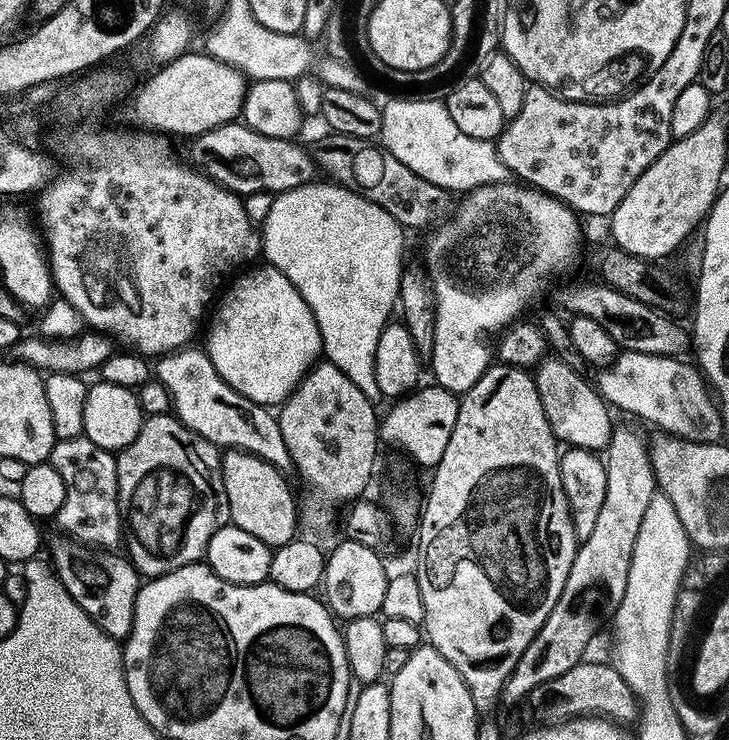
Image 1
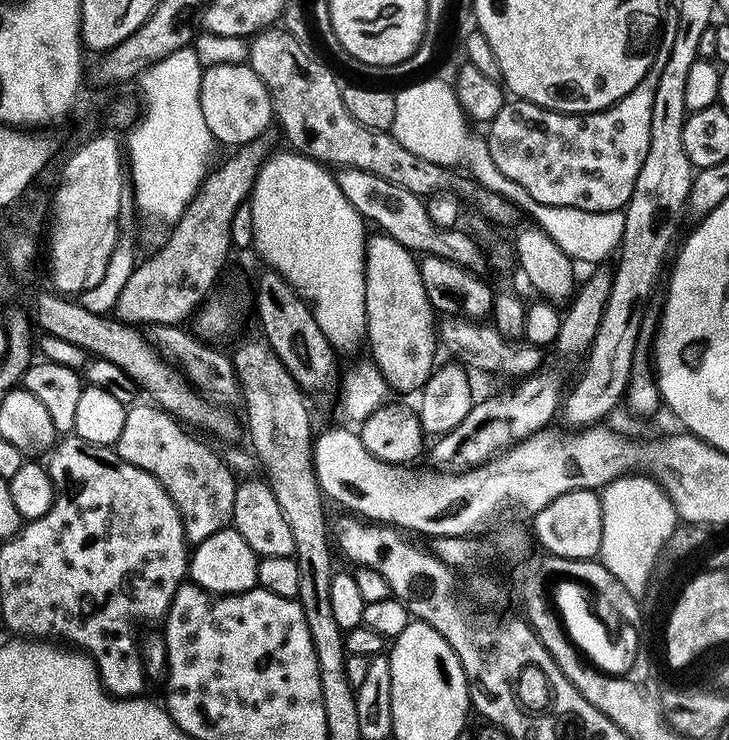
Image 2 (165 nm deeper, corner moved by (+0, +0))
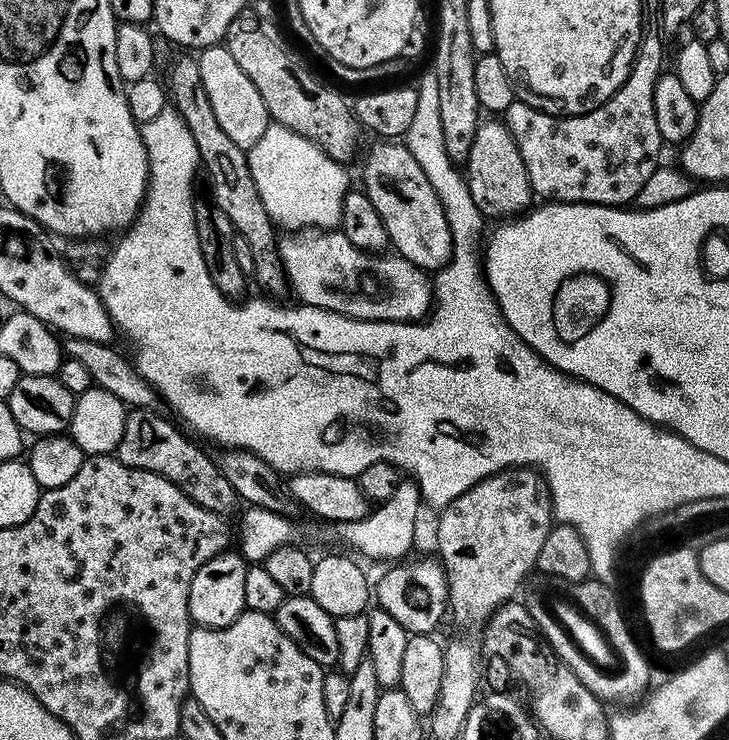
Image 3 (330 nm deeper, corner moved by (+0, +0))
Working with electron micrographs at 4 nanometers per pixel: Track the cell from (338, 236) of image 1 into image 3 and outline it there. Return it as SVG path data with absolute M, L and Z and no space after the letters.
M279 126L268 127L255 146L247 149L247 154L254 186L258 188L262 206L266 206L266 214L270 214L273 224L284 230L332 230L339 225L344 195L350 190L345 165L341 161L327 156L302 134Z

